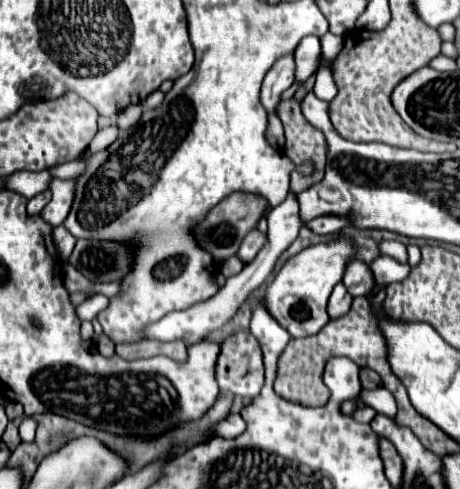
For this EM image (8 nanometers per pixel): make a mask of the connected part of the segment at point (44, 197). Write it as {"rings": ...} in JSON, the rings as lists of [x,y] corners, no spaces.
{"rings":[[[46,190],[46,192],[40,192],[40,194],[36,194],[36,196],[28,202],[28,212],[30,212],[30,214],[40,214],[42,208],[44,208],[48,202],[50,202],[50,192],[48,192],[48,190]]]}

